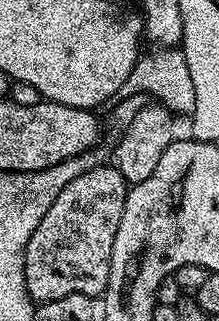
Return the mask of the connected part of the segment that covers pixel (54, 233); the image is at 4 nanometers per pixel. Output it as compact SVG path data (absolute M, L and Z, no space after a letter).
M106 163L83 171L83 175L71 179L71 183L55 195L55 203L47 207L47 215L43 215L25 248L25 286L33 302L63 299L63 295L87 295L97 299L104 294L111 271L111 247L115 247L115 231L119 231L129 190L120 171Z

